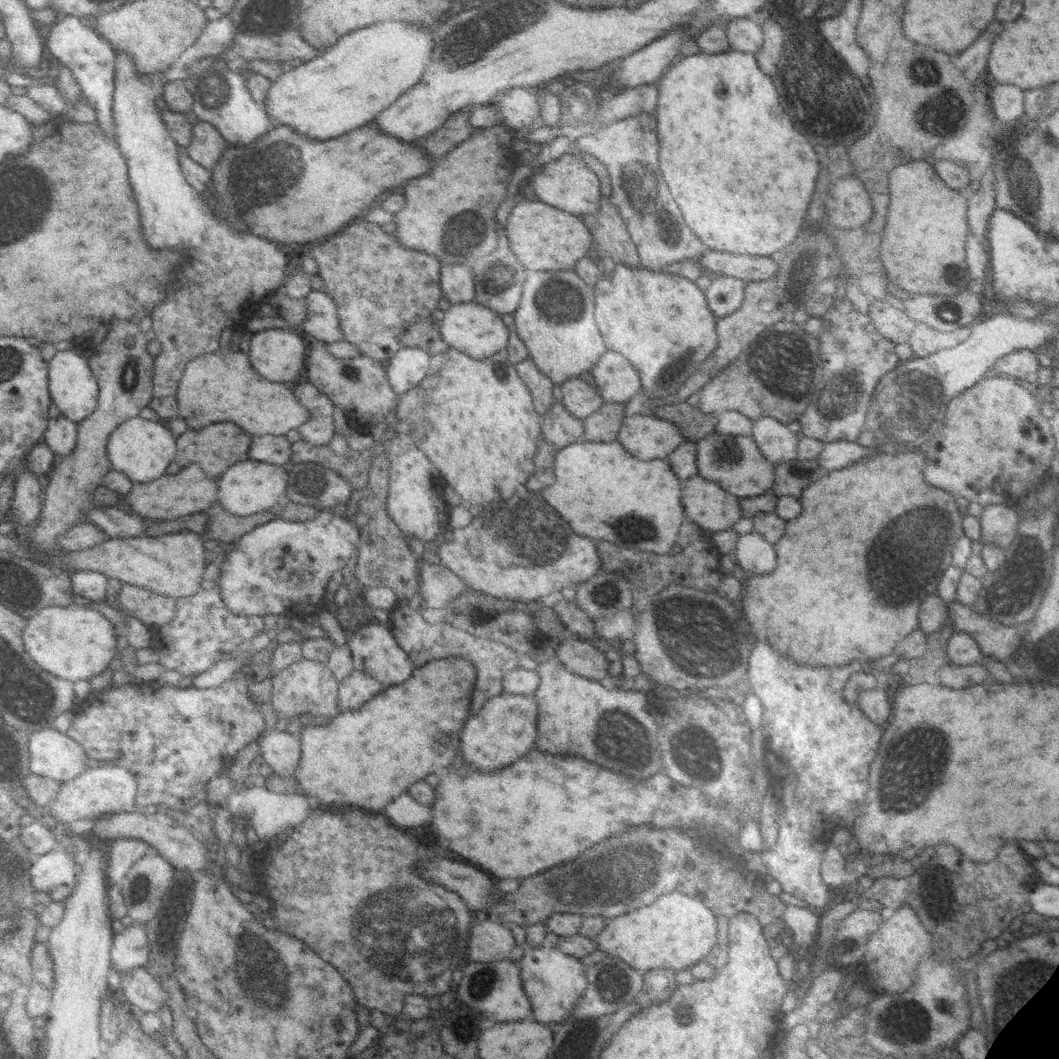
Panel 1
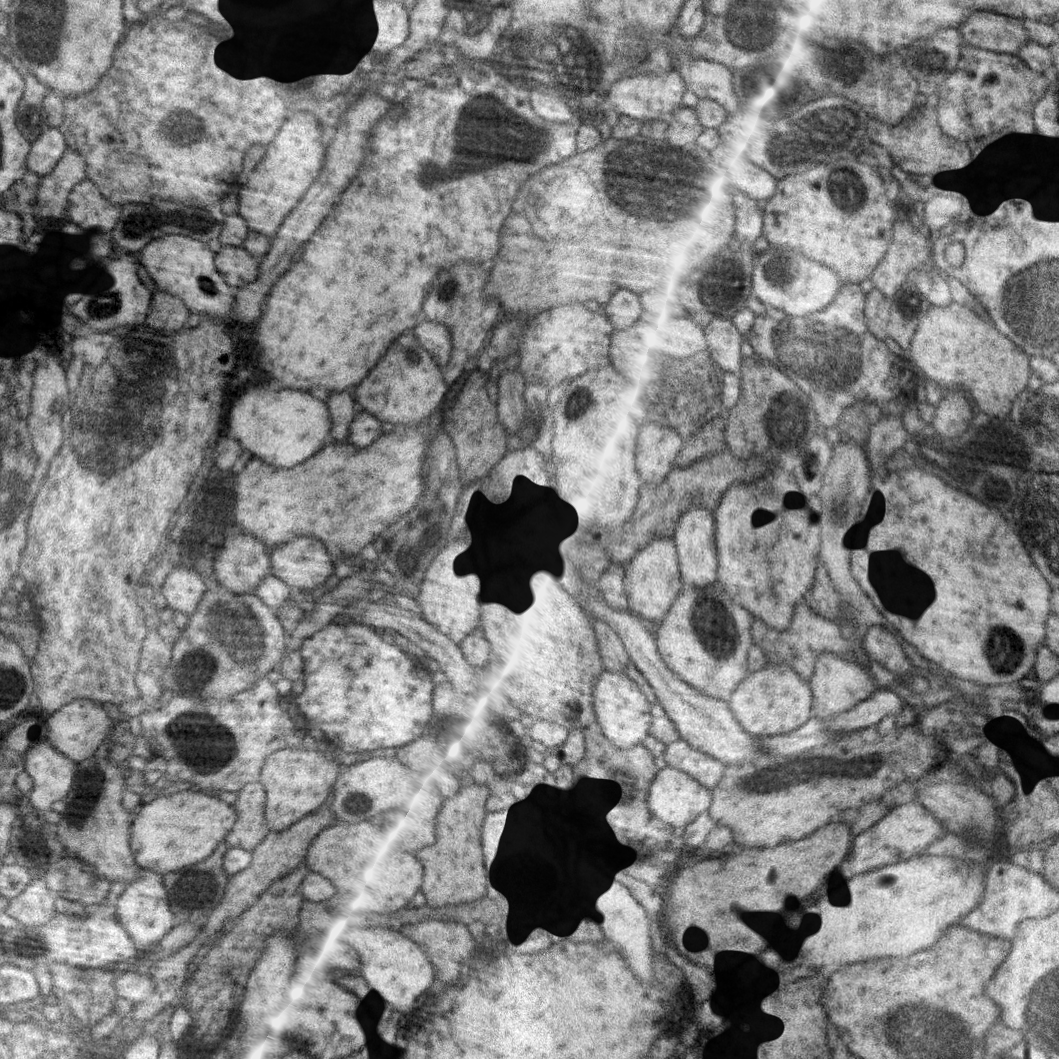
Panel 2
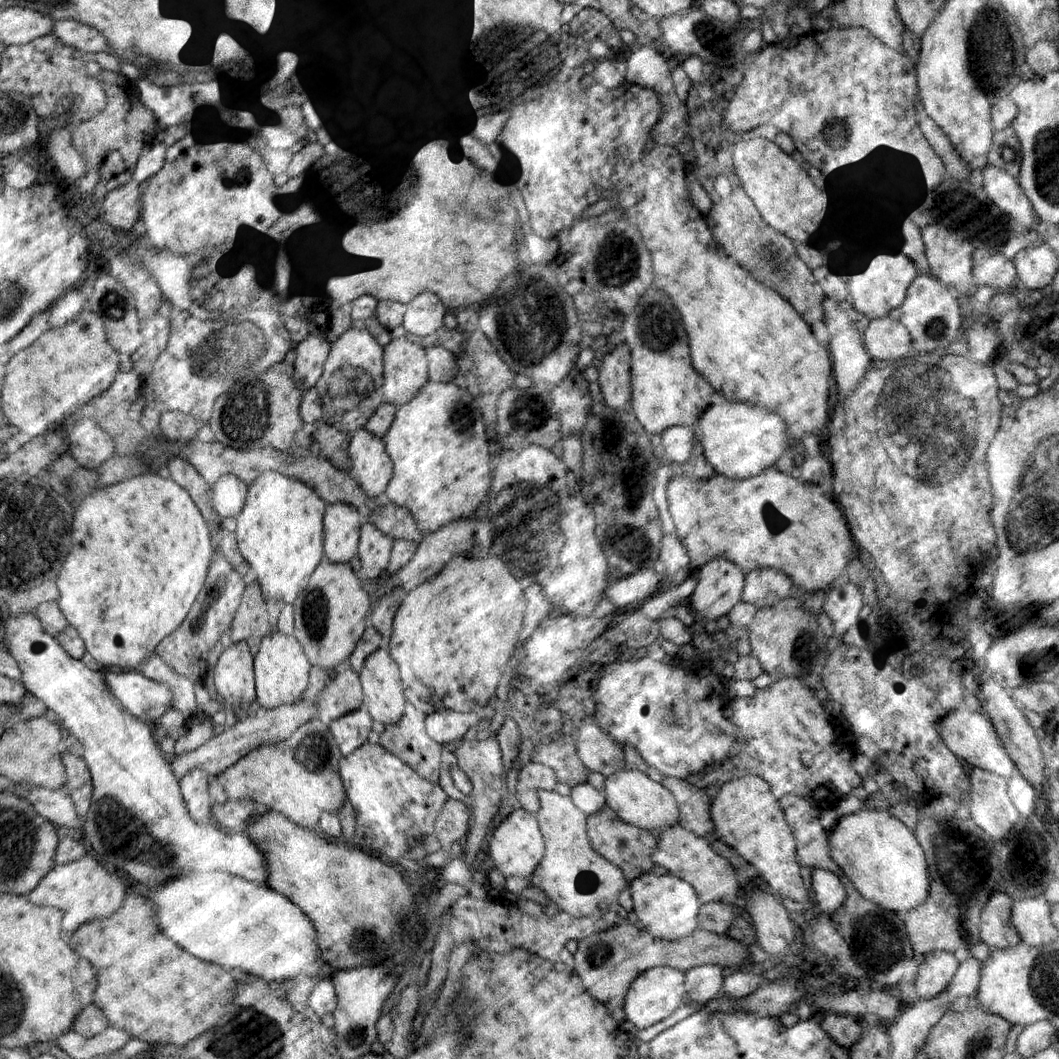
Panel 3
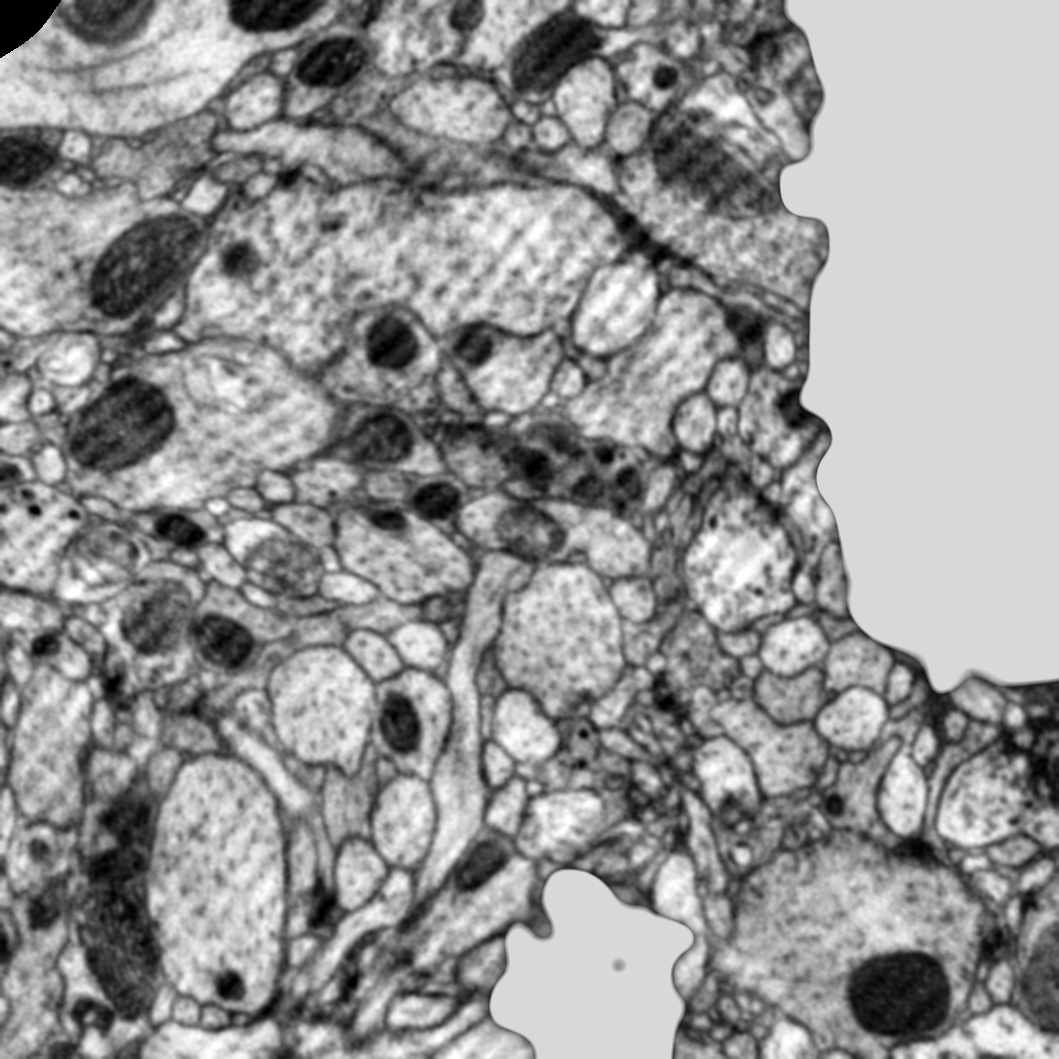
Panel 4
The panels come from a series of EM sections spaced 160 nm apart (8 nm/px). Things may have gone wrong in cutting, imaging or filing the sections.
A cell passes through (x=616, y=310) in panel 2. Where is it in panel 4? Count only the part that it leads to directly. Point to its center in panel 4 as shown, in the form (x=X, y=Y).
(x=276, y=488)

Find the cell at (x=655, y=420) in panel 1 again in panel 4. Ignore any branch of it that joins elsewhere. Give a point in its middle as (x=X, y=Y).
(x=351, y=588)

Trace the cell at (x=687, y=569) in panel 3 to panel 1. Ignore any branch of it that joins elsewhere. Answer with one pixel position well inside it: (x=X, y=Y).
(x=422, y=642)

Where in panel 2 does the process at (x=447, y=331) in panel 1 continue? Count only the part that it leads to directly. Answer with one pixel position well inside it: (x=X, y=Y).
(x=619, y=709)

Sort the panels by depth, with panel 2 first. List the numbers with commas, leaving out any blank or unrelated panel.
2, 4, 3, 1

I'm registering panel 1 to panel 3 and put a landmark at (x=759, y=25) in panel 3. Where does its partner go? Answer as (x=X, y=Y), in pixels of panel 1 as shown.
(x=806, y=1010)

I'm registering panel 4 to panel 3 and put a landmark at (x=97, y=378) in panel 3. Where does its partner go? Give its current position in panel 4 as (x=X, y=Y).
(x=81, y=717)

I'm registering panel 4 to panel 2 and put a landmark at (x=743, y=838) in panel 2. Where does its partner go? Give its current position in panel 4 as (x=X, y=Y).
(x=518, y=908)

